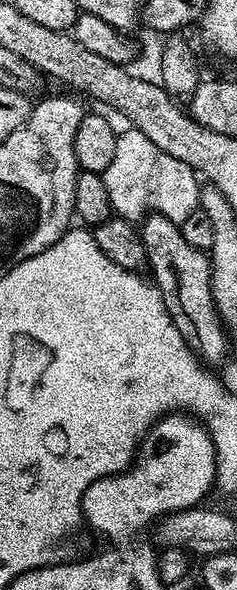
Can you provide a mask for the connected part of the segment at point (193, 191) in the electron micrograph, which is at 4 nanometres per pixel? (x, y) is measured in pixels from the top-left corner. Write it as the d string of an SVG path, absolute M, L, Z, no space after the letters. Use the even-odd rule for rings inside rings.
M136 129L128 130L122 130L118 134L115 157L111 161L111 165L107 165L107 169L103 173L107 185L107 197L111 201L113 211L120 218L130 221L140 221L150 213L167 217L178 225L183 221L187 221L187 217L191 217L191 213L198 210L199 207L199 176L197 172L183 161L171 157L171 153L163 153L163 149L159 149L159 145L155 145L155 141L147 141L147 137L143 137L141 131Z

